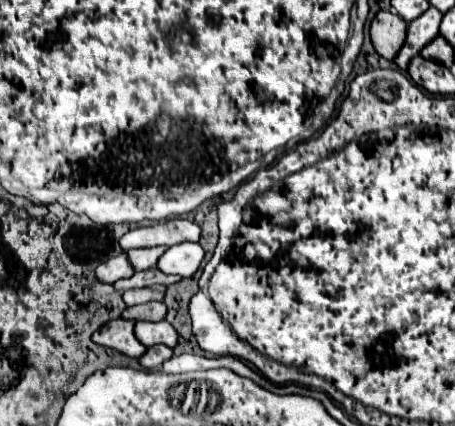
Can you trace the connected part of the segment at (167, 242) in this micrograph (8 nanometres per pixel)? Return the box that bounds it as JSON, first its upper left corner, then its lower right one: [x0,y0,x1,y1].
[120,218,200,250]

